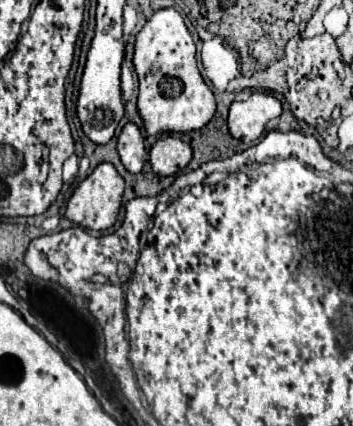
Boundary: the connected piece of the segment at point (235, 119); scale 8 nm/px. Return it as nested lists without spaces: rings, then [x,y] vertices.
[[[253,92],[247,100],[233,102],[229,108],[227,126],[233,138],[241,142],[255,142],[263,132],[269,120],[281,116],[281,102],[263,92]]]

